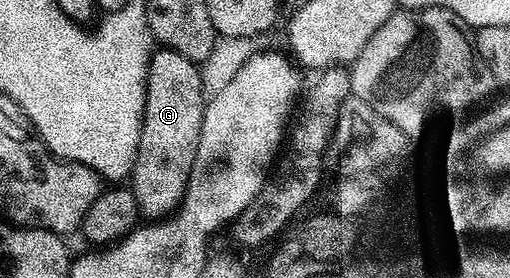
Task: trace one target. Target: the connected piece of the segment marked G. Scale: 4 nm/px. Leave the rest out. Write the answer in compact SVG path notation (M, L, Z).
M160 47L152 51L147 67L147 93L143 107L143 125L139 131L139 149L131 168L129 187L140 213L148 221L167 218L183 202L183 194L193 170L197 142L205 107L200 65L173 50Z

